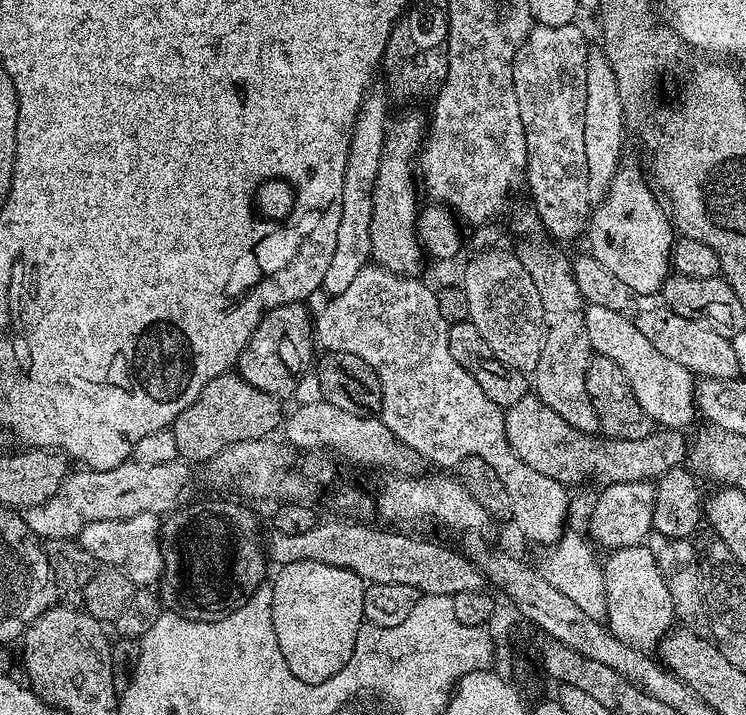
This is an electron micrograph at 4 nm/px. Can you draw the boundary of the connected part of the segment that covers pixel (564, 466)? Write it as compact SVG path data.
M534 394L518 398L514 406L504 409L504 433L514 454L530 470L538 470L538 474L546 474L546 478L554 478L565 486L583 480L593 480L596 486L642 480L655 482L688 459L689 441L684 440L683 431L653 430L646 438L609 440L600 434L579 432Z

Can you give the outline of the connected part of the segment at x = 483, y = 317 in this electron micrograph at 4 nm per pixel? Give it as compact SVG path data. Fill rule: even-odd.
M484 250L468 264L464 272L462 287L468 303L468 320L476 327L478 334L486 338L486 346L494 350L496 357L510 368L517 368L525 374L535 373L540 351L544 345L544 315L542 314L542 298L538 298L538 289L534 286L534 278L522 266L519 255L513 251Z

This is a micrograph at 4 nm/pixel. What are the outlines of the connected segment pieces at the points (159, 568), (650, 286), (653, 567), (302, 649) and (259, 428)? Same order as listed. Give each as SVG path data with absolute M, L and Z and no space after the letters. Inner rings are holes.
M134 514L134 518L129 520L118 518L90 522L90 526L82 529L78 537L80 548L94 557L97 565L118 569L136 586L155 585L163 576L164 553L160 550L160 542L157 521L146 514Z
M627 166L619 169L604 199L591 213L587 236L592 243L590 254L614 278L626 282L630 290L656 294L663 289L670 275L674 229L649 181L640 180L634 169Z
M639 544L638 546L611 549L605 556L608 557L603 557L602 567L604 570L604 593L608 607L606 627L622 643L629 644L631 648L655 649L673 627L674 613L670 602L670 590L666 590L666 581L662 578L662 570L658 570L658 562L654 562L654 554L650 554L647 546Z
M290 562L275 571L276 577L270 580L274 638L278 638L278 650L282 650L286 666L290 666L290 674L307 684L334 678L350 662L358 630L366 622L366 582L342 566L326 566L326 562Z
M235 371L222 373L204 387L202 394L198 394L198 398L190 402L190 406L186 406L172 424L174 443L178 446L177 457L184 462L207 462L234 442L271 437L272 431L275 428L277 431L282 424L280 404L277 397L250 386L250 382L243 380Z

